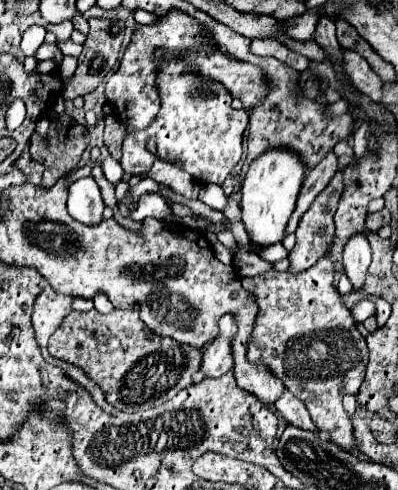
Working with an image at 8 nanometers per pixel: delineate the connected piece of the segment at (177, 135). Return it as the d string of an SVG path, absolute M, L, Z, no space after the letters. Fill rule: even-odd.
M168 61L160 65L158 91L162 97L162 107L152 125L144 131L136 131L124 139L122 145L122 167L130 175L140 175L148 171L154 159L182 161L186 169L198 183L218 183L230 175L232 167L242 155L242 135L248 125L246 109L232 109L232 95L224 85L200 77L188 61ZM146 139L156 139L156 153L146 149Z

